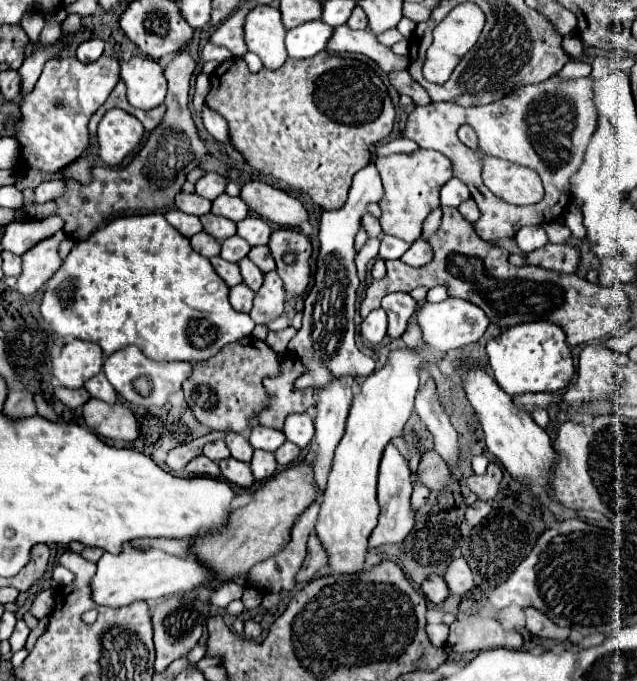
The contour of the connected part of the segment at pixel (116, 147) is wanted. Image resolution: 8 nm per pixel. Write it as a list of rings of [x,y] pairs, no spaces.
[[[110,109],[98,123],[100,159],[116,167],[120,165],[140,143],[144,135],[142,123],[122,109]]]

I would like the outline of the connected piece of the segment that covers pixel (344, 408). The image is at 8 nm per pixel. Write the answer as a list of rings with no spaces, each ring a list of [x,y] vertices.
[[[340,377],[340,379],[334,379],[330,385],[326,385],[322,391],[318,391],[318,403],[316,403],[316,409],[318,409],[318,415],[314,419],[314,425],[316,425],[316,437],[314,437],[314,447],[312,447],[312,475],[314,475],[314,485],[316,489],[320,491],[320,495],[324,493],[326,489],[326,479],[328,479],[328,473],[330,473],[330,465],[332,465],[332,453],[336,449],[336,445],[340,443],[342,435],[344,435],[344,421],[348,417],[348,409],[350,409],[350,403],[352,403],[352,383],[354,379],[350,377]]]

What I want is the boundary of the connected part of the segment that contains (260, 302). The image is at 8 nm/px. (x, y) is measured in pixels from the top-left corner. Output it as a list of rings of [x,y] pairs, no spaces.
[[[270,271],[264,275],[264,285],[254,295],[254,307],[250,311],[250,317],[254,323],[266,323],[274,317],[278,317],[284,311],[284,287],[282,279],[276,271]]]

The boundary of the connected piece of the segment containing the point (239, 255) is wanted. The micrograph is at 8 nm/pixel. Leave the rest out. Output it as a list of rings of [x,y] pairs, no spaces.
[[[232,235],[228,239],[222,241],[222,251],[220,251],[220,257],[226,259],[226,261],[232,261],[232,263],[238,263],[240,259],[244,259],[248,255],[252,247],[238,235]]]

